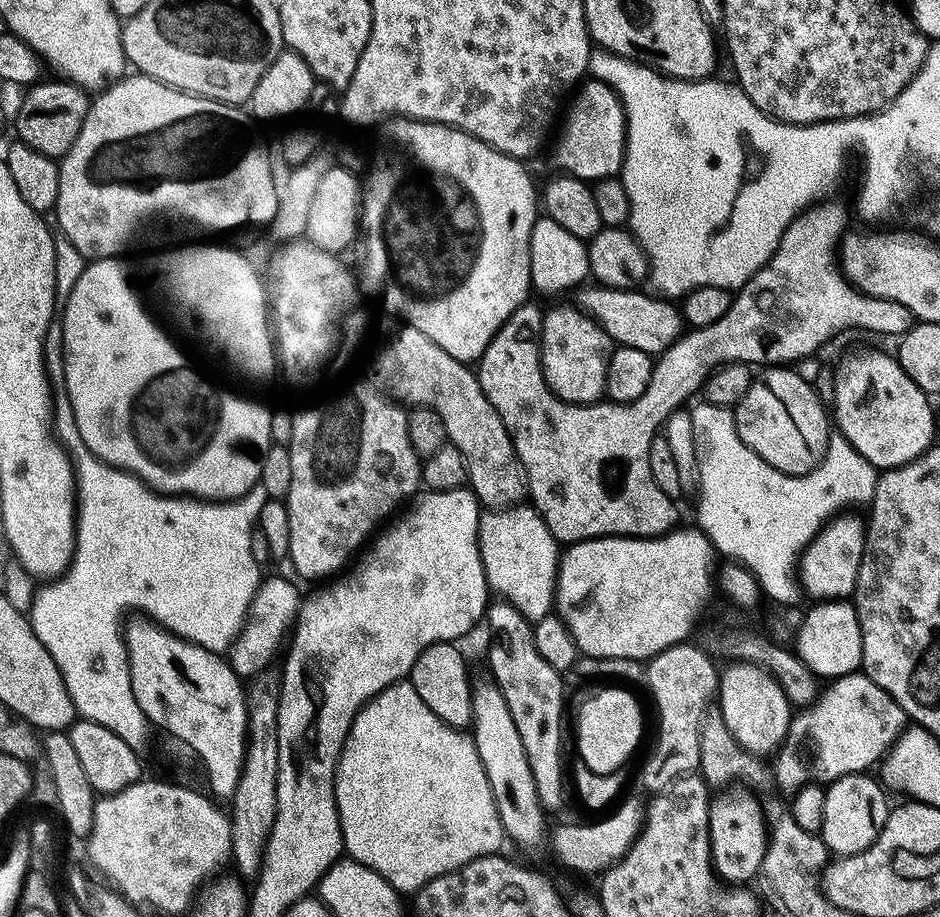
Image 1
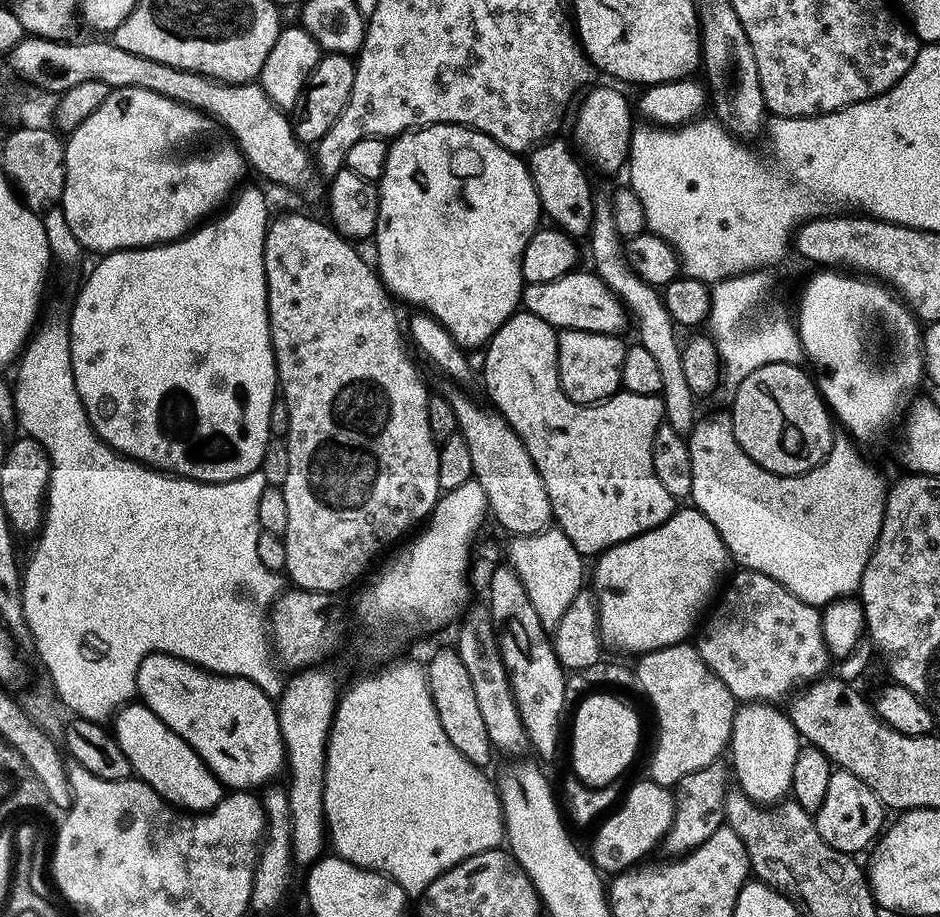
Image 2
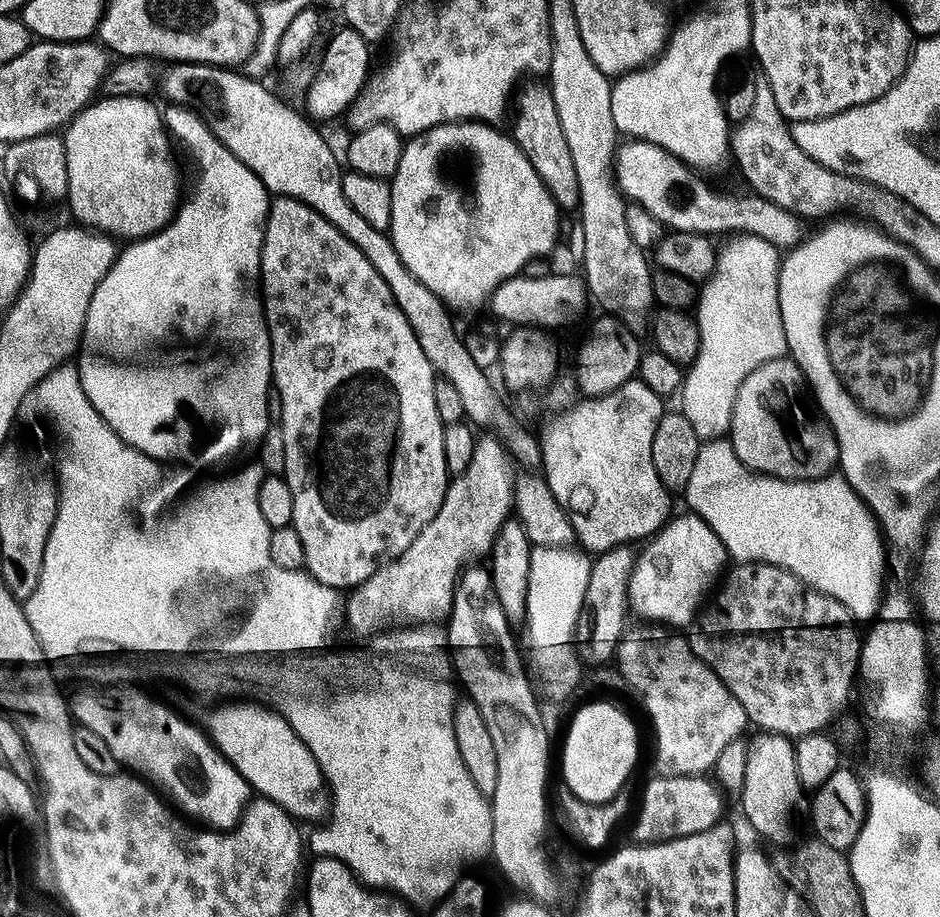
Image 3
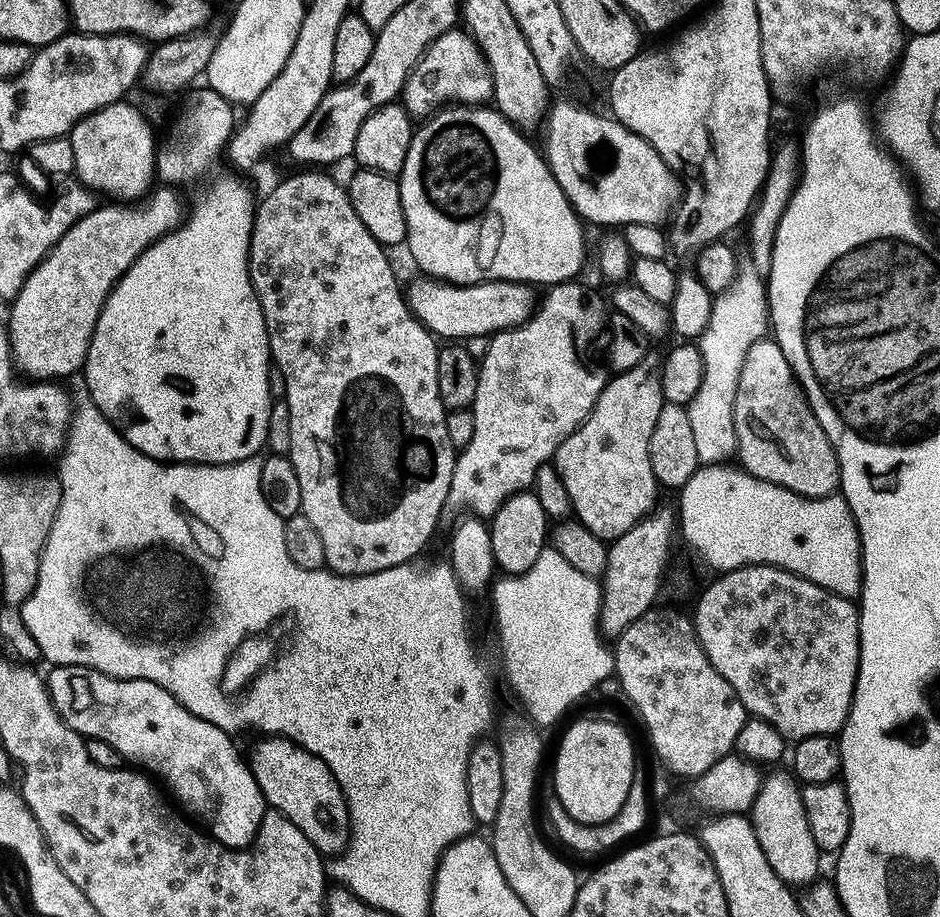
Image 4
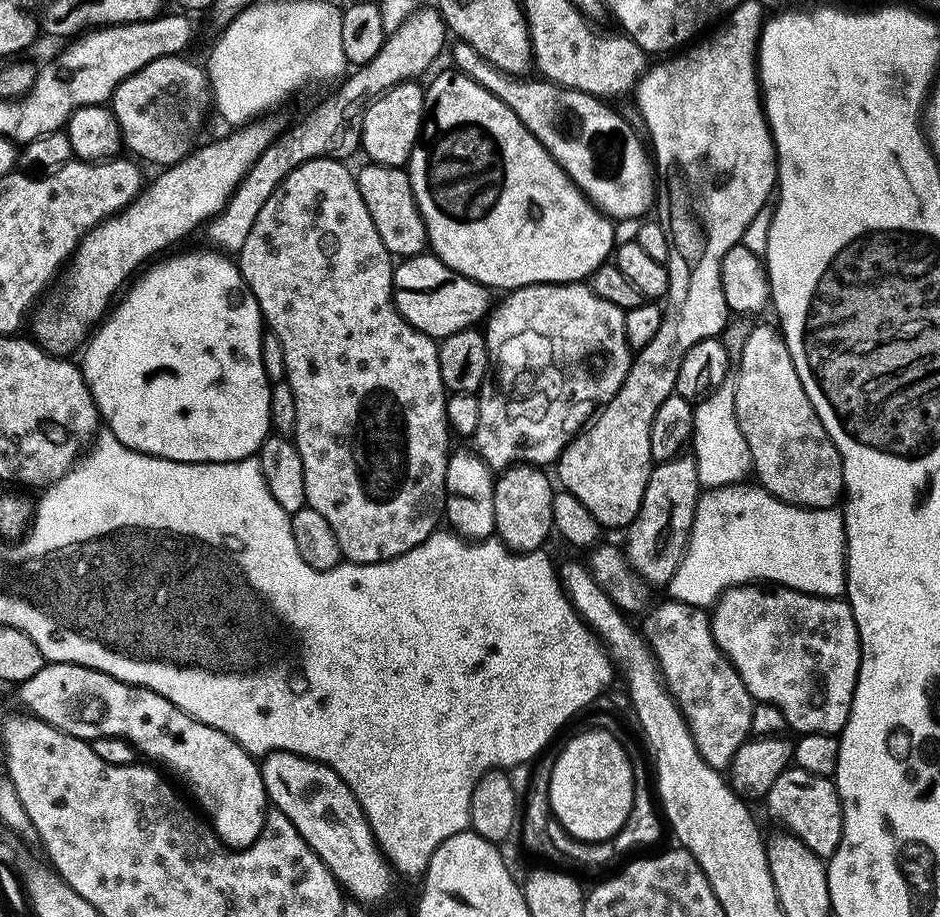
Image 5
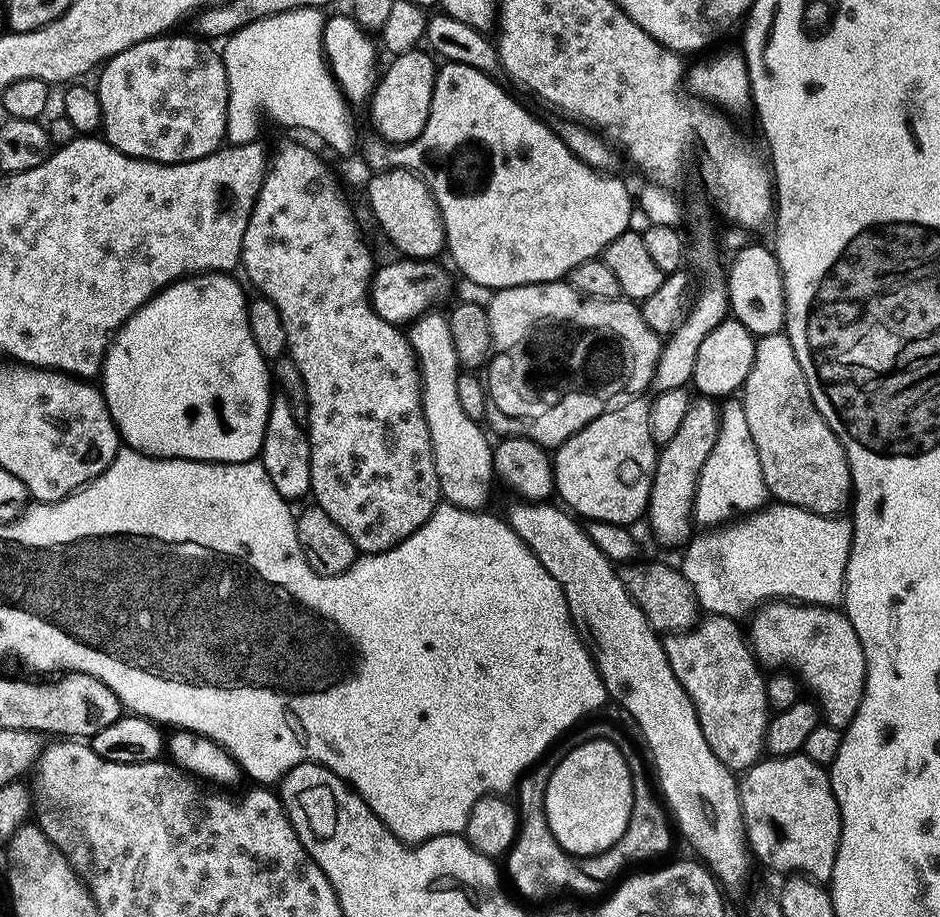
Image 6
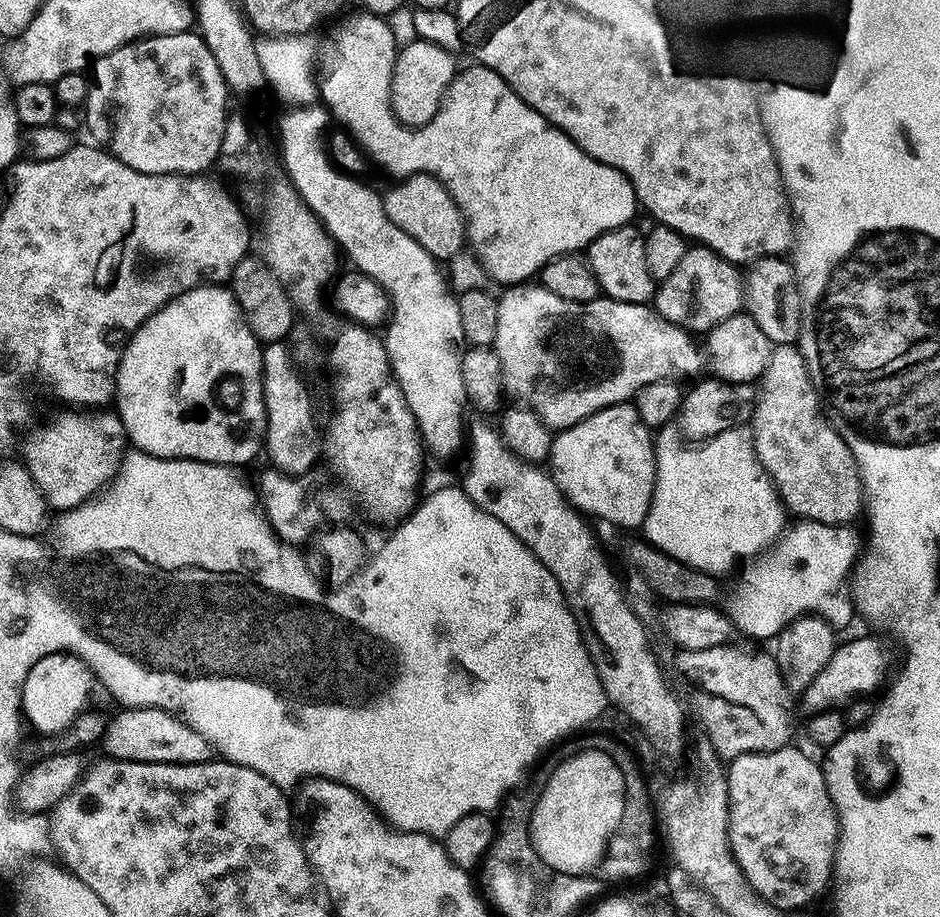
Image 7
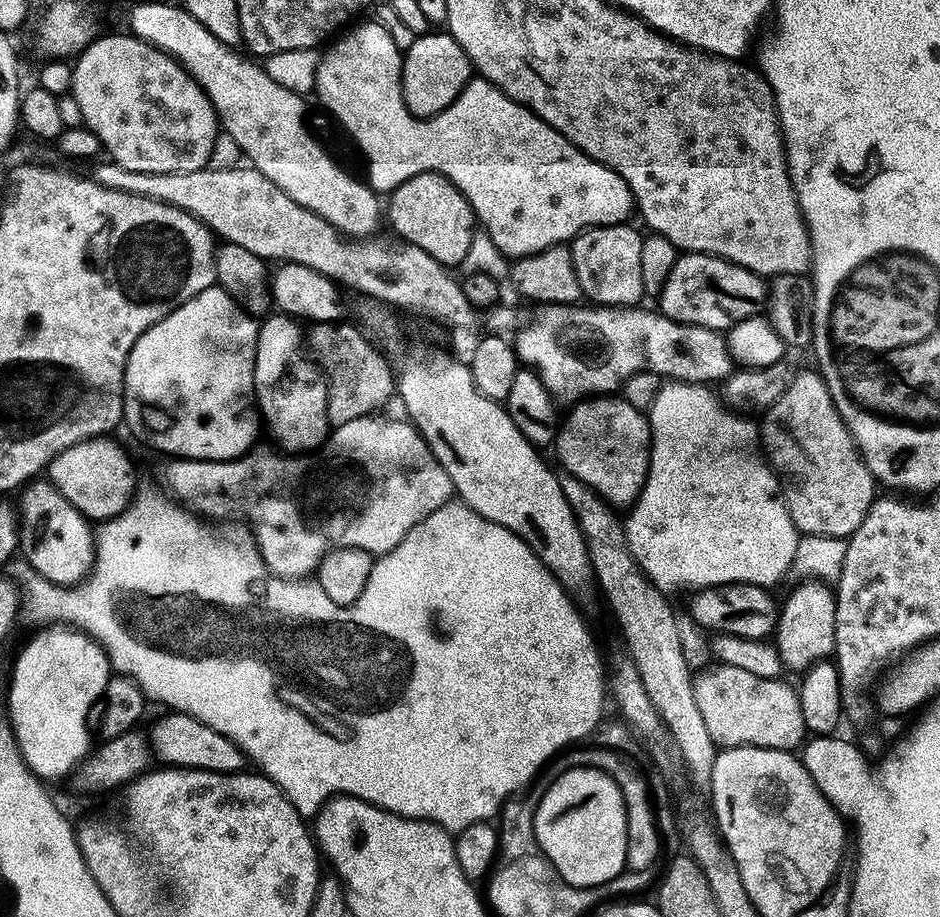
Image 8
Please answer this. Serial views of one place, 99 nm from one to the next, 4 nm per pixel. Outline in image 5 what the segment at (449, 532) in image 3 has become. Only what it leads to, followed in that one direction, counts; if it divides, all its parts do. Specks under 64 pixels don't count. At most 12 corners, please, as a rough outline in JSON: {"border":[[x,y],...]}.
{"border":[[587,283],[487,317],[474,450],[552,466],[632,369]]}

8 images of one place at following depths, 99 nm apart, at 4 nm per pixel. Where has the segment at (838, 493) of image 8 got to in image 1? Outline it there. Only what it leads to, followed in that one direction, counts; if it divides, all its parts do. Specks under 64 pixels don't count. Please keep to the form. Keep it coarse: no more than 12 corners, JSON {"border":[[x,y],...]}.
{"border":[[768,366],[734,409],[742,442],[782,474],[813,472],[830,412]]}

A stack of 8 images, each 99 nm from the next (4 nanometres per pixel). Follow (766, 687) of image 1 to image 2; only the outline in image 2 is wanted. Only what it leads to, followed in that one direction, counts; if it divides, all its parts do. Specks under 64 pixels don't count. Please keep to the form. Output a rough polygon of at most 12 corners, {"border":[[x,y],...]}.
{"border":[[772,702],[741,703],[735,783],[775,805],[791,793],[802,737]]}

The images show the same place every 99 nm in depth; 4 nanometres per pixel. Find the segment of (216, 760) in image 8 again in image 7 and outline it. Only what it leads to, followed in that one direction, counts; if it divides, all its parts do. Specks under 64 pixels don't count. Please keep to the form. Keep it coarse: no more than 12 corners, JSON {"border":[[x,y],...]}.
{"border":[[125,708],[102,748],[113,760],[201,764],[211,744],[175,712]]}

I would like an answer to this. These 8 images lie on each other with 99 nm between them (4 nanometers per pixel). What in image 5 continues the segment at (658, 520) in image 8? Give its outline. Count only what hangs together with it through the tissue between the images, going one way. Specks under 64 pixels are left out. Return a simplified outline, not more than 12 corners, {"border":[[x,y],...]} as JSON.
{"border":[[719,384],[694,408],[690,448],[705,489],[739,484],[752,466]]}

